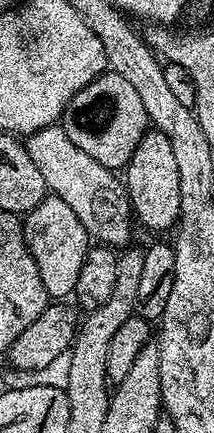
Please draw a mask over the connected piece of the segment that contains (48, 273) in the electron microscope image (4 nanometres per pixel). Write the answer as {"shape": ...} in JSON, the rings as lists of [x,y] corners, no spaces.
{"shape":[[[47,195],[39,207],[24,214],[23,232],[31,259],[35,259],[35,267],[39,267],[39,279],[43,279],[43,287],[47,287],[50,298],[68,298],[75,283],[79,283],[79,271],[91,248],[89,232],[83,223],[79,223],[79,215],[75,215],[75,211],[71,211],[63,199]]]}

